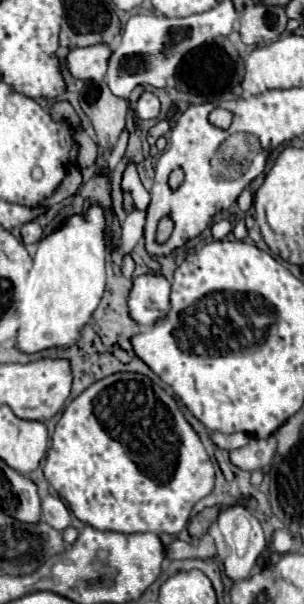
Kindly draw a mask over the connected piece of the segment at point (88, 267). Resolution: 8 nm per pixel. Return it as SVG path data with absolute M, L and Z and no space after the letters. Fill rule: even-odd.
M100 204L82 214L68 216L58 230L38 242L34 266L28 276L28 292L18 304L18 350L32 354L50 346L72 346L82 326L90 320L104 292L106 264L106 216Z

